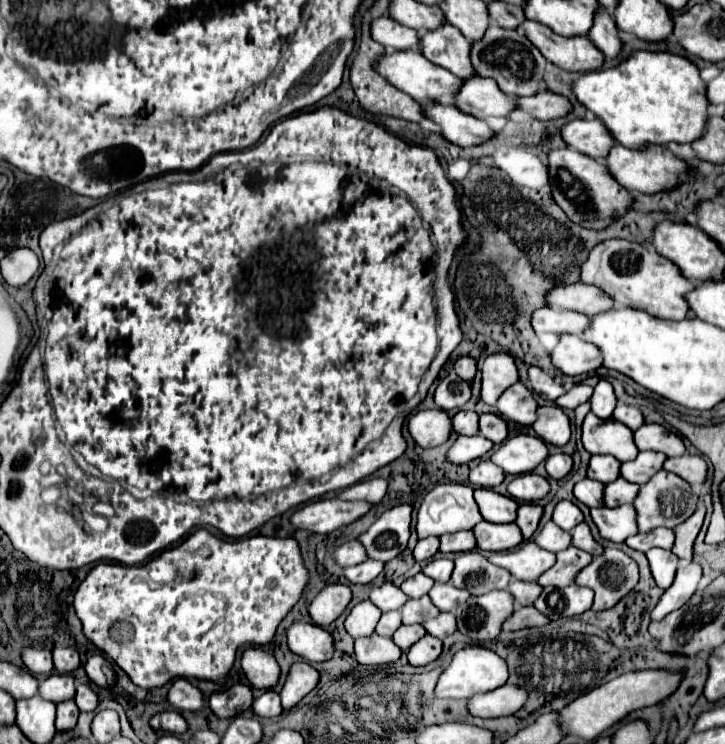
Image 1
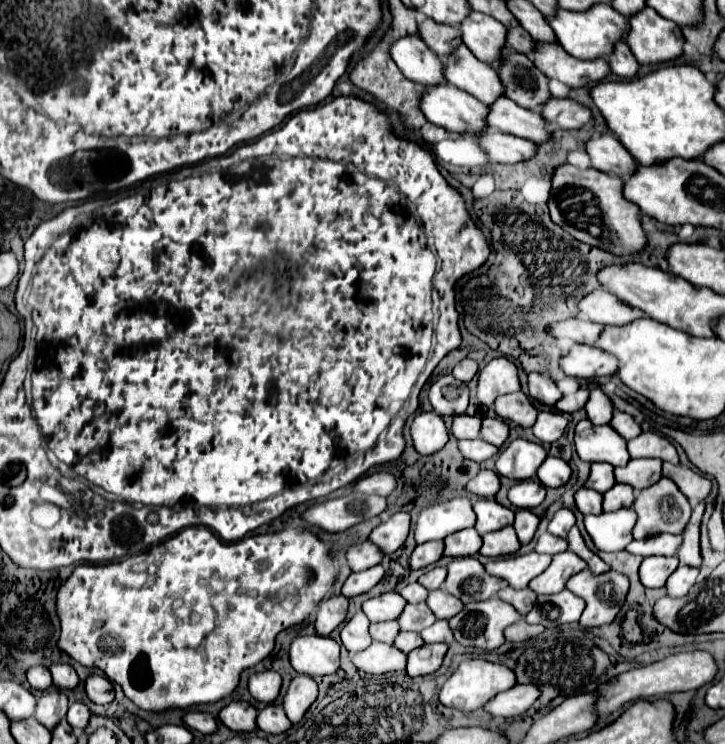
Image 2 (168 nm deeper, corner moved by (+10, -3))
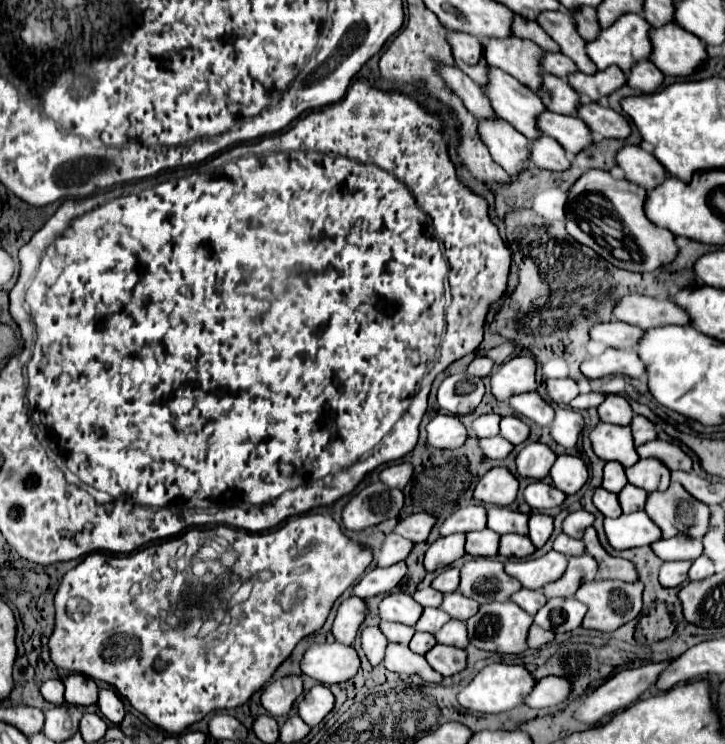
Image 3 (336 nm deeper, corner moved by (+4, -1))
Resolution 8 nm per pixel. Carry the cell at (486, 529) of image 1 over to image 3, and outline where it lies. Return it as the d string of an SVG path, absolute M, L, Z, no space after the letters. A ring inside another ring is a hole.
M506 534L500 538L500 556L506 558L526 558L534 554L536 546L530 542L528 536L516 536L516 534Z

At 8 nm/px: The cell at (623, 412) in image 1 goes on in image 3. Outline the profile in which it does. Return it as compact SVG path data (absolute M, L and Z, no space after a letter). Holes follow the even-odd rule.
M636 414L636 416L632 418L630 428L632 428L632 436L634 436L634 444L636 444L636 446L642 446L642 444L658 438L654 424L652 424L648 418L644 418L644 416L638 416L638 414Z

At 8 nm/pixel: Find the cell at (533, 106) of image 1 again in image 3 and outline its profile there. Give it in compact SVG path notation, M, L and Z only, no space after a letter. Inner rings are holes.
M586 104L578 108L578 114L596 134L604 136L604 138L622 138L626 140L632 134L630 122L626 116L614 112L608 106L600 106L600 104Z

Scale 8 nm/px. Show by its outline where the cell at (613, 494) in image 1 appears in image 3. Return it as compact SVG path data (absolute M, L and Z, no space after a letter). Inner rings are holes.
M628 484L628 486L618 494L618 498L620 498L620 506L622 506L624 514L632 514L632 512L644 508L644 502L646 502L648 494L646 494L644 490Z

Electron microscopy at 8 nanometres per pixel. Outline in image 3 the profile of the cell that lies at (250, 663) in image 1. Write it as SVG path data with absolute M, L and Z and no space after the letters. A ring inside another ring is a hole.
M286 676L270 682L262 694L262 706L274 716L288 716L294 702L302 696L304 684L300 676Z

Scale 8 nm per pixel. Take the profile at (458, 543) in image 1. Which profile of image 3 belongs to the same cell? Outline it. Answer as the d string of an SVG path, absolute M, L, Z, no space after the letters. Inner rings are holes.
M490 528L480 532L470 532L466 536L466 554L470 556L496 556L500 546L500 536Z

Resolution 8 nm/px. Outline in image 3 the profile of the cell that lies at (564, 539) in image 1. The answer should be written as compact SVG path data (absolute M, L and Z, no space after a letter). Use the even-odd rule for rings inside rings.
M560 534L560 536L554 540L554 550L556 550L556 552L562 552L562 554L566 554L566 556L570 558L570 556L580 556L580 554L584 554L584 552L586 552L586 546L584 546L582 540L574 540L574 538L566 536L566 534Z

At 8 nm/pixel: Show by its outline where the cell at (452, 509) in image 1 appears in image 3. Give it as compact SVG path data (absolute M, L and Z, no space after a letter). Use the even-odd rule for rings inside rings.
M466 506L458 508L452 516L444 520L440 526L440 534L448 536L454 532L474 532L474 530L484 530L486 528L486 508L484 506Z

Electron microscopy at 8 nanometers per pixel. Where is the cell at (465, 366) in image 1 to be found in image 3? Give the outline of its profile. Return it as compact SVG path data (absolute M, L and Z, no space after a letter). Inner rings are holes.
M478 356L470 366L468 366L468 374L472 376L478 376L478 378L484 378L492 372L494 368L494 362L488 358L488 356Z

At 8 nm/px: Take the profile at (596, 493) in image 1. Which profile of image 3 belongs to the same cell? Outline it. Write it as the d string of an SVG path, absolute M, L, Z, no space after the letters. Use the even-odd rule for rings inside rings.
M596 488L594 492L594 506L608 518L618 518L622 514L622 508L620 508L620 502L618 502L618 494L614 492L608 492L604 488Z

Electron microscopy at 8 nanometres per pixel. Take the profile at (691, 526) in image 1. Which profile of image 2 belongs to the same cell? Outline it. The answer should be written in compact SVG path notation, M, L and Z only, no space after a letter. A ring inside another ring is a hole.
M700 502L700 504L694 508L694 512L692 512L692 516L690 516L684 532L682 532L682 544L680 544L678 552L676 552L680 564L700 566L700 562L702 562L702 560L700 560L700 546L698 546L702 514L704 514L704 504Z

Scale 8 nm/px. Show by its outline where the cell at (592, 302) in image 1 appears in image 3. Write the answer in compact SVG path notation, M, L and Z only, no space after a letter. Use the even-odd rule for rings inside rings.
M640 294L622 298L614 310L614 316L616 320L622 320L626 324L640 326L642 330L660 328L668 324L686 326L692 322L688 312L682 310L672 300L656 300L652 296L640 296Z

